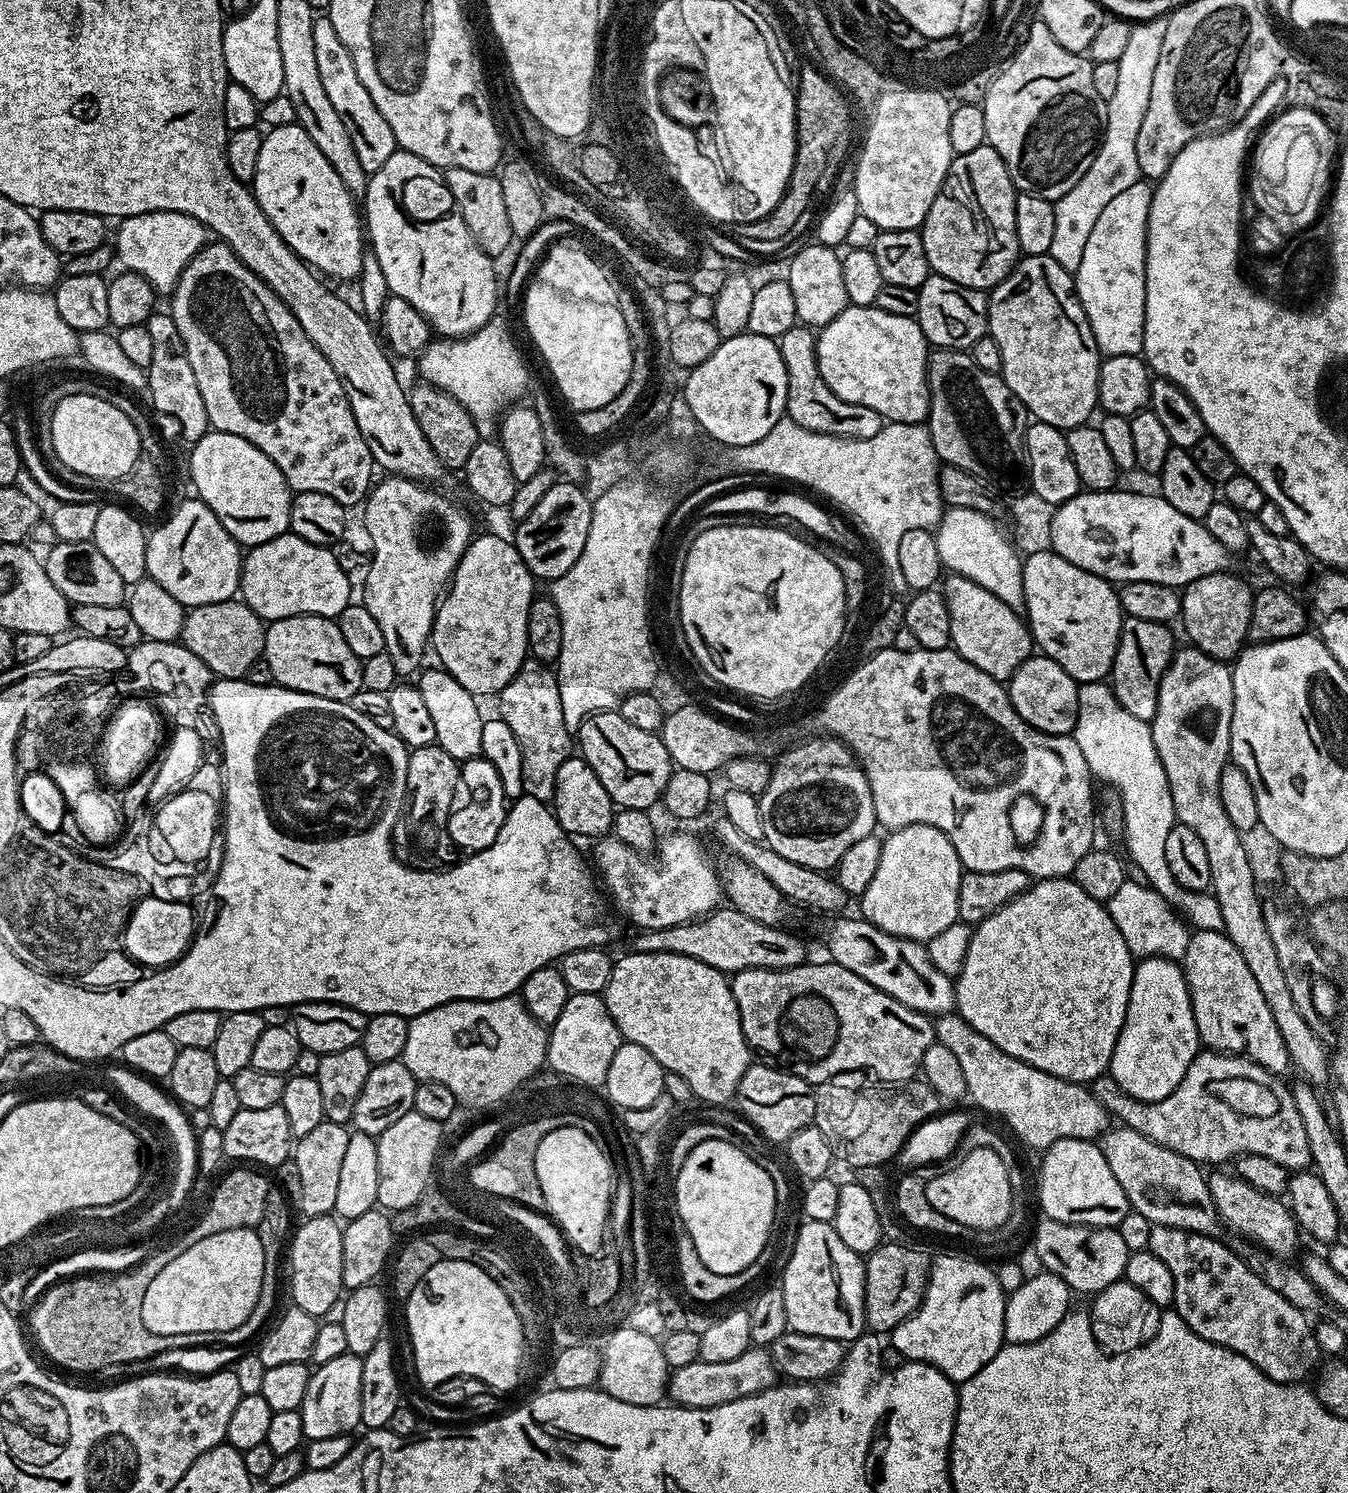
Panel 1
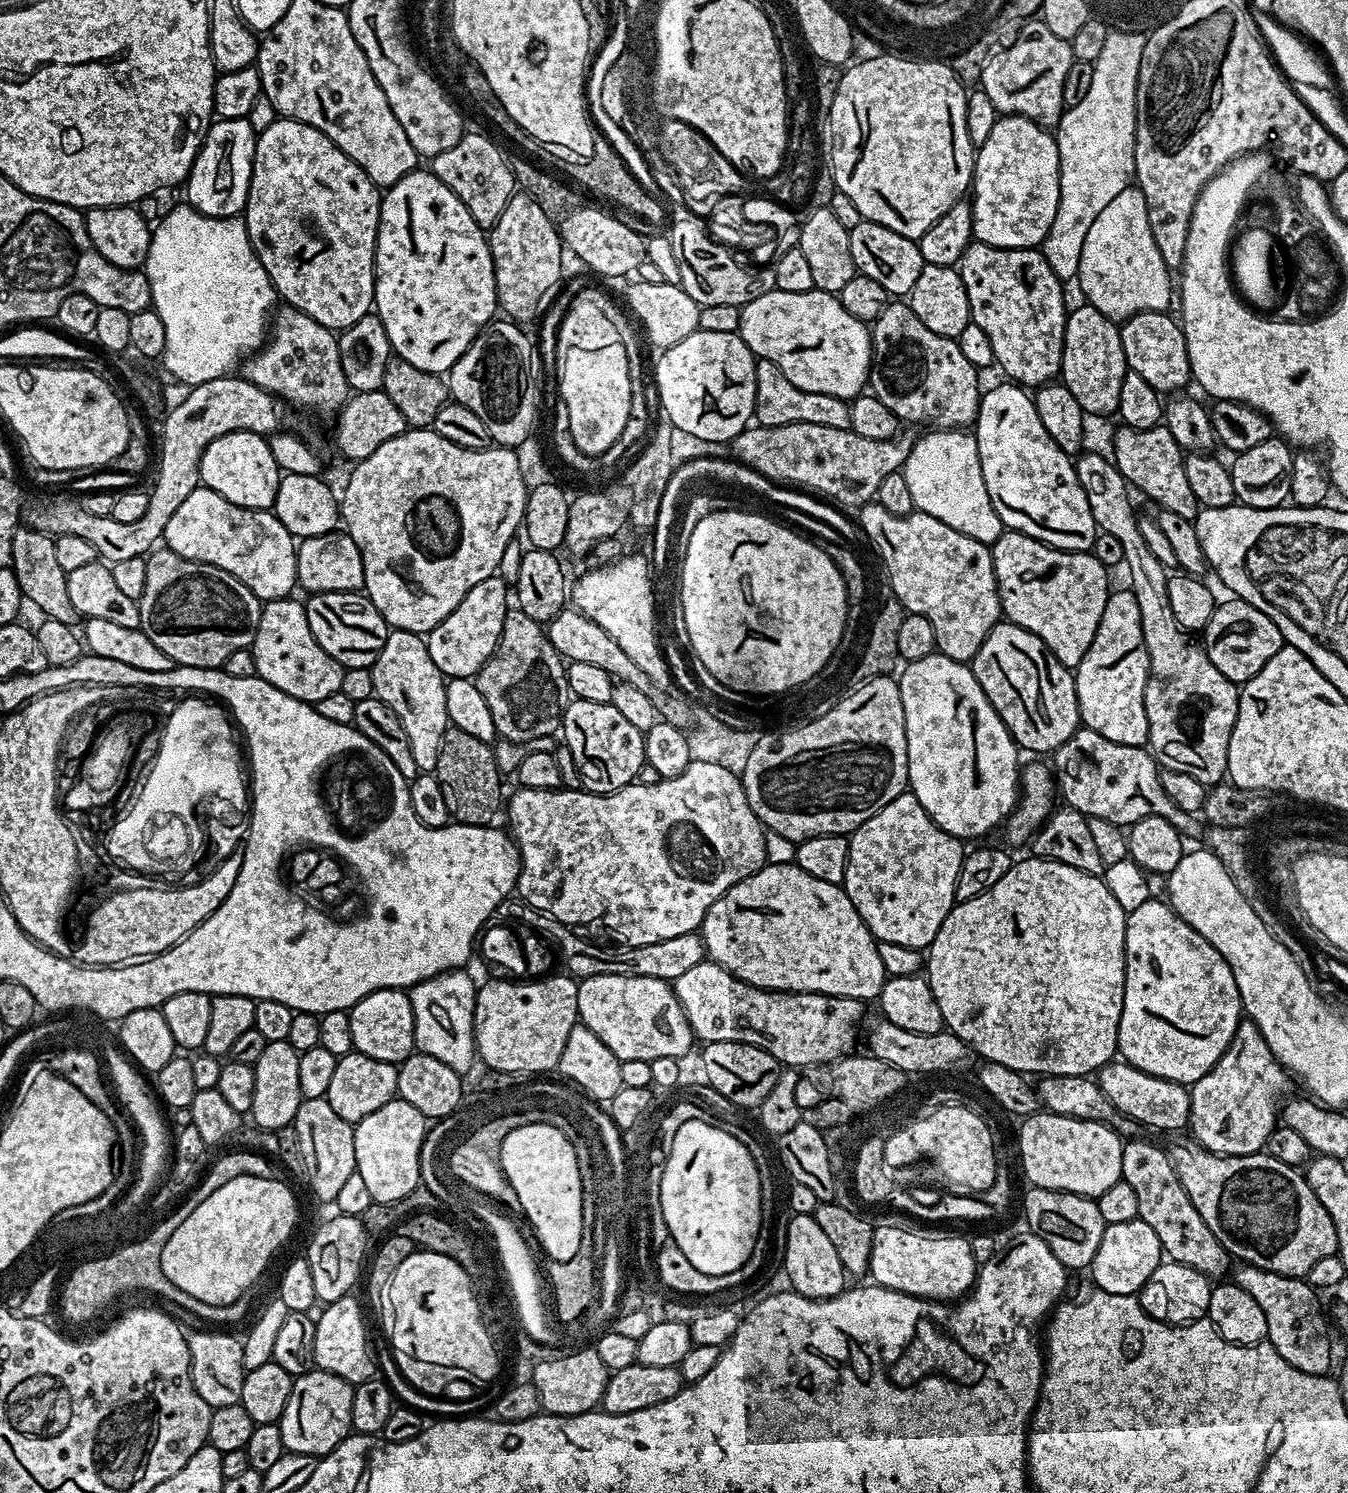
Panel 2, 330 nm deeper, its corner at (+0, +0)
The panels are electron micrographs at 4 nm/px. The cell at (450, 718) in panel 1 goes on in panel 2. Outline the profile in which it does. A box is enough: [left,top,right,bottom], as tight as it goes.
[371,631,450,773]

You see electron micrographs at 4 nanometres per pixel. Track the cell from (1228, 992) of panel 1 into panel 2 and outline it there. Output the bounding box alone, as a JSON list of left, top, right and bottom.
[1188,1019,1290,1156]

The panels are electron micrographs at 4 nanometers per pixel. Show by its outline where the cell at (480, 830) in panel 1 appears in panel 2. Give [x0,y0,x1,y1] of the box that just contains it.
[434,726,502,825]

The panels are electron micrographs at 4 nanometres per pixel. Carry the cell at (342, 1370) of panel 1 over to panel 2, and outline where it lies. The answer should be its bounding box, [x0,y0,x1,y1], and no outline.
[278,1370,353,1458]

